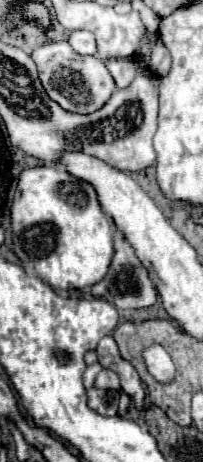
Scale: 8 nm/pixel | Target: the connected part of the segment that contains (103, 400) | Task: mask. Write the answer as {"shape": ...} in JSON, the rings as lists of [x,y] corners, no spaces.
{"shape":[[[96,387],[88,391],[88,407],[96,411],[98,415],[106,415],[106,417],[116,415],[118,401],[120,401],[120,391],[106,391],[106,389],[96,389]]]}

